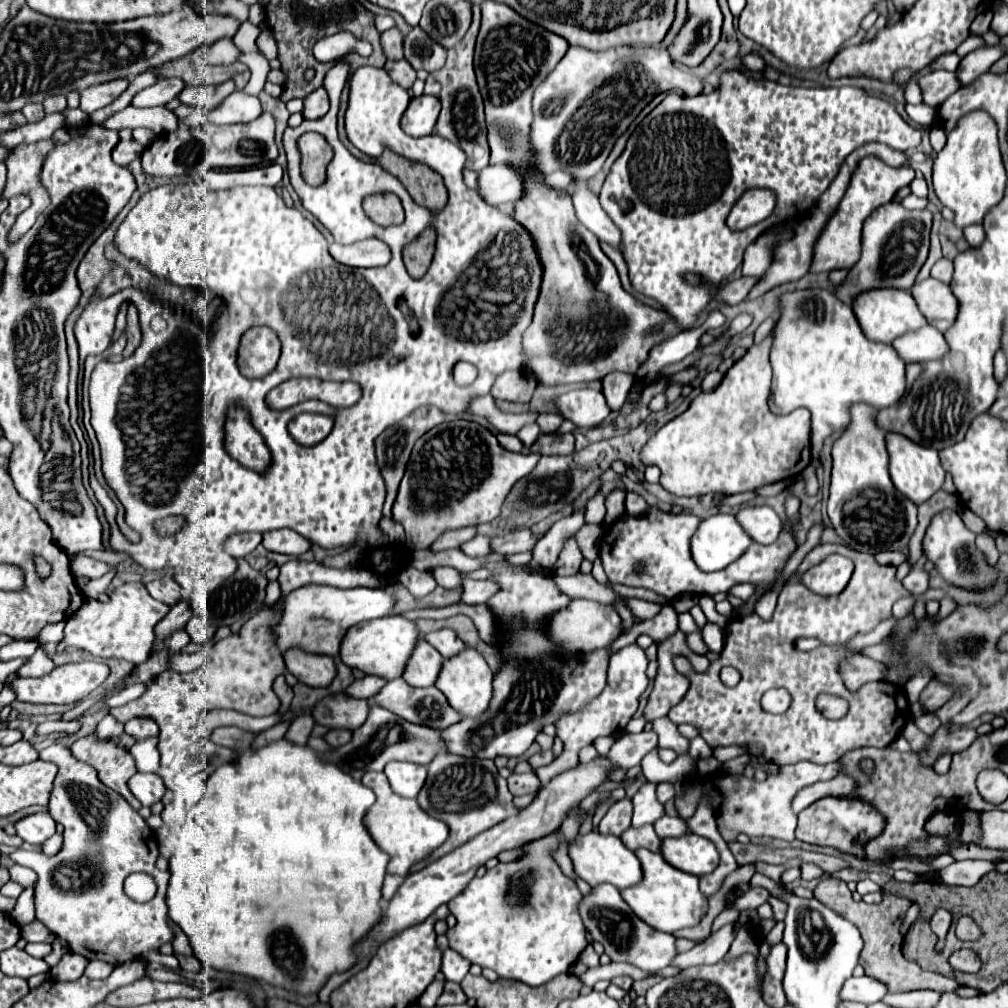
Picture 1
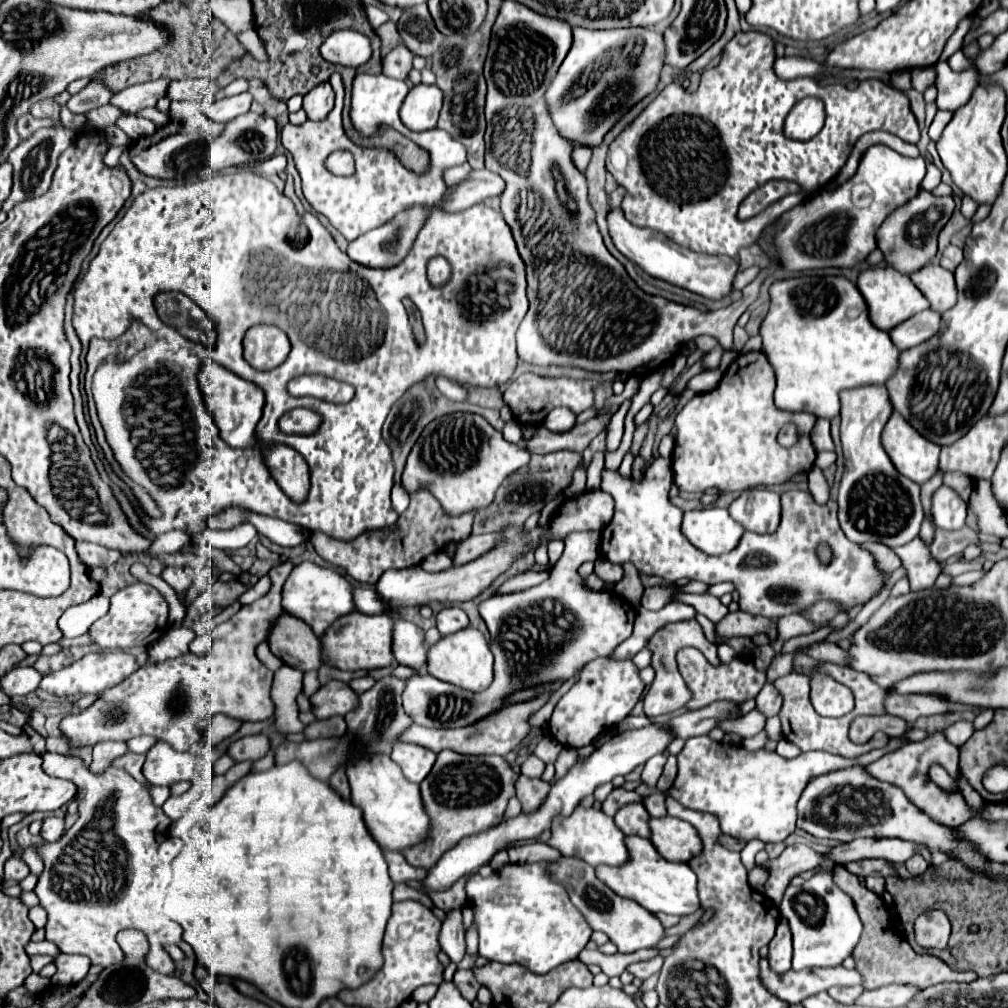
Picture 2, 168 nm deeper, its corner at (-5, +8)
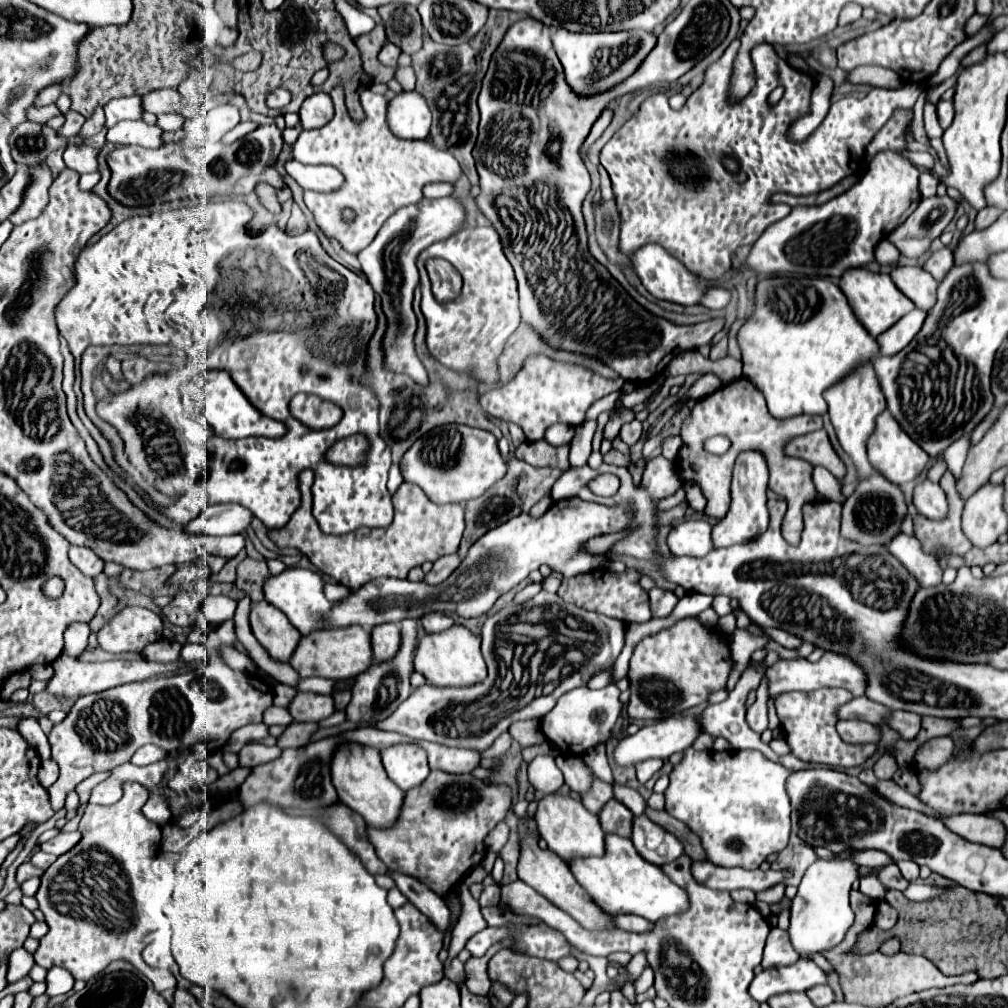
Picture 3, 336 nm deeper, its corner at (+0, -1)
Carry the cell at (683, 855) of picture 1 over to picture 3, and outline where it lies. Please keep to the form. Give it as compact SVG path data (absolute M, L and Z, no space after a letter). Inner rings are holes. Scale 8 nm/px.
M645 815L633 819L631 841L633 841L637 853L645 861L659 865L659 867L669 861L675 861L679 855L683 855L683 845L677 841L677 837L673 837L665 829L657 827L657 823L649 821Z

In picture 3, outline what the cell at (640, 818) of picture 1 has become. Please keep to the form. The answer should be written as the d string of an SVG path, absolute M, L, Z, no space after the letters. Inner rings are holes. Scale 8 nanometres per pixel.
M645 759L645 761L639 761L639 763L635 765L635 769L637 769L637 779L639 779L641 783L649 781L649 779L661 769L661 765L663 765L661 759Z

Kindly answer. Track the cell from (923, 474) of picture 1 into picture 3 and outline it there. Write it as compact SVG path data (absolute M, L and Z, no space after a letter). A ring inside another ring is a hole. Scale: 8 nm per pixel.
M887 409L877 417L875 423L877 423L875 431L867 439L867 455L873 469L883 473L883 477L887 477L891 483L897 483L897 485L917 479L917 475L927 467L929 455L915 445L915 441L897 425L897 421Z

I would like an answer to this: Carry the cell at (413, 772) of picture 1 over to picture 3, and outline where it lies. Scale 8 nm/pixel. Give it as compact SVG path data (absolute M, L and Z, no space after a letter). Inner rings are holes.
M397 743L381 749L383 767L399 789L409 791L421 785L429 775L427 751L415 743Z

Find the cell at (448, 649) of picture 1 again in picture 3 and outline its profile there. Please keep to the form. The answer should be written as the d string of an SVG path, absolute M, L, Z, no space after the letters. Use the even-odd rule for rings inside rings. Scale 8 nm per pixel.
M433 611L433 613L425 613L421 617L421 623L423 623L423 629L427 633L441 633L445 629L449 629L455 621L451 617L447 617L445 613L439 613L439 611Z

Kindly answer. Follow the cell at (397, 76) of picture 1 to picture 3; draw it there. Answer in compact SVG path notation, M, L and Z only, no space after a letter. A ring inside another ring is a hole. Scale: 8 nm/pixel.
M387 41L387 43L381 47L381 51L379 51L379 61L381 61L383 65L395 67L395 65L397 65L397 57L399 57L399 53L401 53L401 49L399 49L397 45L393 45L393 43Z

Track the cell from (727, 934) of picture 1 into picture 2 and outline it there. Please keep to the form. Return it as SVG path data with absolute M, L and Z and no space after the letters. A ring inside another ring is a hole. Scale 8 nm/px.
M658 955L656 958L649 961L632 963L627 967L627 971L632 973L635 977L645 980L651 975L659 973L663 962L664 958Z

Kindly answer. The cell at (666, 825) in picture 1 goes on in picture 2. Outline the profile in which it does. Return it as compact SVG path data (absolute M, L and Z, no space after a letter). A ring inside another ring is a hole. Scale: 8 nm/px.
M654 792L650 796L646 796L642 800L642 804L646 806L646 810L650 812L652 818L664 818L668 812L666 812L666 794L664 792Z

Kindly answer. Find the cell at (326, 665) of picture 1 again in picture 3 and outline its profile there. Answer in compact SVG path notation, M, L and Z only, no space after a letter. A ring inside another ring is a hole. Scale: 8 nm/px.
M263 599L251 605L249 621L253 635L269 651L269 655L277 661L289 661L297 641L301 639L301 633L289 625L289 619Z

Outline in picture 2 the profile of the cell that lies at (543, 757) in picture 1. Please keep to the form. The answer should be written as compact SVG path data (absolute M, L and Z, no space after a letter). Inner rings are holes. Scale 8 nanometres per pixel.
M530 754L524 762L522 762L522 774L524 776L530 776L530 778L536 778L536 776L542 776L542 772L544 772L544 762L538 758L538 756L534 756L534 754Z

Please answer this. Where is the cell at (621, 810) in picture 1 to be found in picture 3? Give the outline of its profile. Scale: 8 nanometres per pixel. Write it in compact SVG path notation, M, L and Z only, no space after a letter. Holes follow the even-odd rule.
M593 775L591 787L589 787L585 793L581 793L583 805L585 805L591 813L599 813L601 807L603 807L609 799L613 799L613 787Z

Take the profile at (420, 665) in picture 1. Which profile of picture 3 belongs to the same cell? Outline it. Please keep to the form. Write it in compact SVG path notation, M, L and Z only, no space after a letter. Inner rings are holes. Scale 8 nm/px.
M383 623L371 629L371 649L373 661L385 661L397 653L397 645L401 643L401 633L397 623Z

